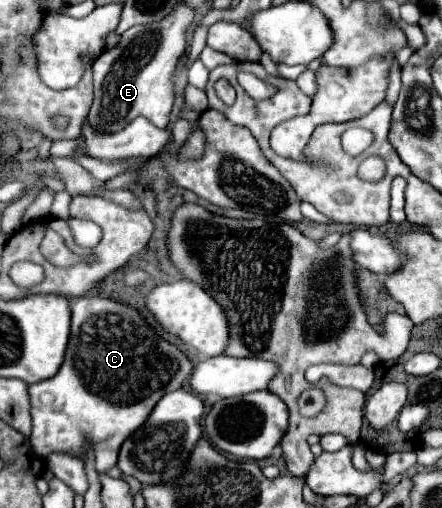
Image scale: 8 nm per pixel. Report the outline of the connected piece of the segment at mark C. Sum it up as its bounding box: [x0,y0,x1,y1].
[30,296,192,472]

